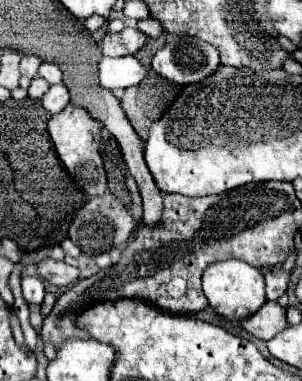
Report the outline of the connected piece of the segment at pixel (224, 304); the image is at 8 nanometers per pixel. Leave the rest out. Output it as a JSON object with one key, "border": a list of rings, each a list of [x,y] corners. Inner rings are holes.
{"border":[[[227,259],[227,261],[217,261],[217,263],[209,265],[203,273],[203,291],[205,291],[205,297],[209,299],[209,305],[219,315],[223,315],[231,321],[253,315],[267,301],[263,273],[239,259]]]}

